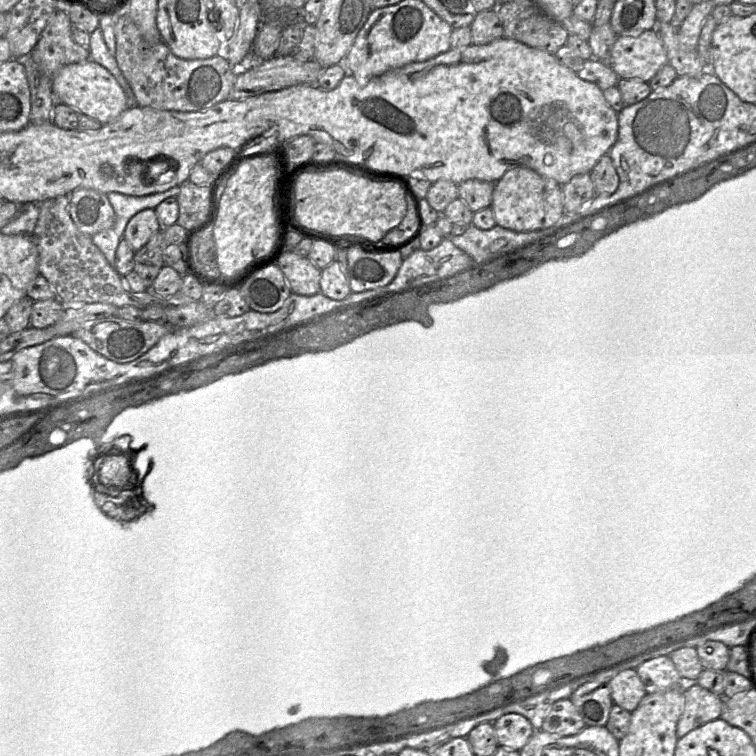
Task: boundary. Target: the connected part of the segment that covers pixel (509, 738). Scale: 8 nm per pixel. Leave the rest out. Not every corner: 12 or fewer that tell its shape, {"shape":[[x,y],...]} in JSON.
{"shape":[[523,715],[493,723],[499,747],[520,751],[536,731]]}

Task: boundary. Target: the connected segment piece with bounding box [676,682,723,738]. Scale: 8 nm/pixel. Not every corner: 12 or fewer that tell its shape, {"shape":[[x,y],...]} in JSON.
{"shape":[[683,682],[678,738],[719,719],[723,696]]}

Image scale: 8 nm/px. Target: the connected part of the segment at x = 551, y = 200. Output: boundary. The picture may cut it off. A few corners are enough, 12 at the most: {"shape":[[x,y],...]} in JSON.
{"shape":[[527,167],[494,184],[497,225],[534,231],[564,214],[562,185]]}

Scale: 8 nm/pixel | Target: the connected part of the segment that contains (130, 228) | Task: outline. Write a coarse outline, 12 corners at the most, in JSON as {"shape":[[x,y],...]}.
{"shape":[[155,209],[129,220],[123,238],[136,252],[162,228]]}

